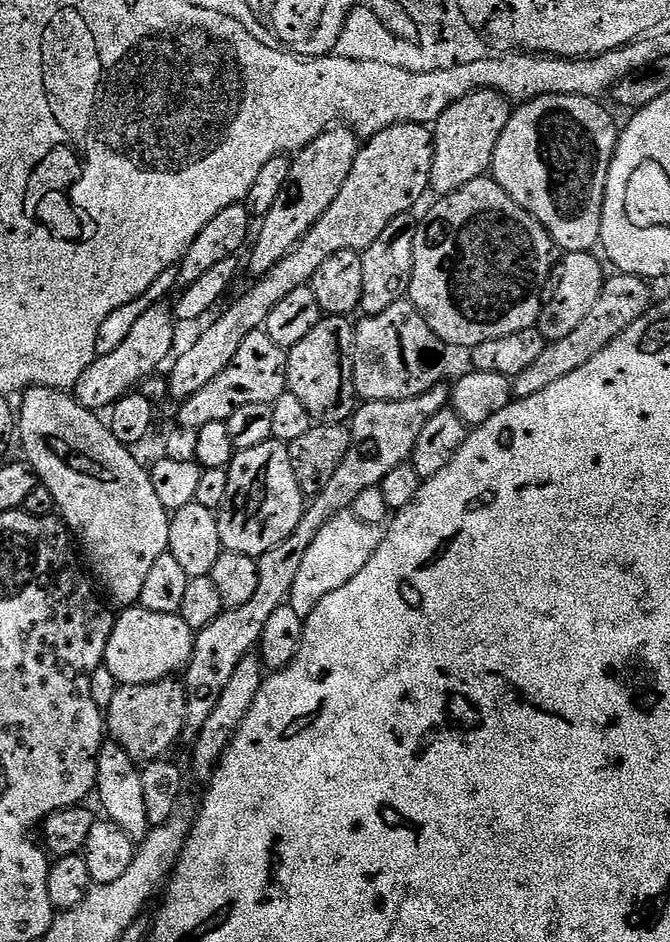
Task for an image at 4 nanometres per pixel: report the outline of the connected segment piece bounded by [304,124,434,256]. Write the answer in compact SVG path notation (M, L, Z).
M395 124L367 137L360 153L354 158L354 166L350 166L350 178L346 178L342 190L338 190L338 198L330 202L330 210L326 210L326 214L314 222L304 237L307 240L332 240L332 256L342 250L363 253L365 248L384 235L386 226L390 226L398 214L412 212L415 204L424 195L429 195L434 162L433 135L433 129L427 124Z

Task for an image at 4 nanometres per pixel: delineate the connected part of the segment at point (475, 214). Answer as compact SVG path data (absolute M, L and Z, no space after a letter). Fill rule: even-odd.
M485 174L479 176L477 180L466 182L466 186L462 186L458 190L449 192L446 196L441 196L435 201L437 204L429 210L424 216L424 221L415 229L416 237L412 240L412 248L410 244L410 256L412 252L412 276L408 280L407 295L410 302L422 314L422 318L426 318L426 322L430 326L430 330L434 330L434 334L438 334L440 341L445 346L452 344L456 348L465 348L471 350L479 346L480 343L490 342L491 340L506 338L507 335L518 334L527 328L537 327L540 318L540 309L542 307L542 296L540 300L540 291L549 283L550 277L554 272L554 265L558 260L558 249L553 244L550 234L542 227L539 222L528 213L522 206L518 206L518 202L514 202L514 198L510 198L510 194L506 194L506 190L502 190L502 186L491 175Z

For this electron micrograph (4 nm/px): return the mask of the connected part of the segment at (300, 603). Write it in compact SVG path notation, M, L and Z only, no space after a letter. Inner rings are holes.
M351 511L341 512L333 516L318 530L314 542L310 542L310 550L306 550L306 558L302 558L302 567L298 570L298 578L294 578L290 603L294 614L307 618L318 606L326 594L334 594L334 590L342 590L354 574L358 574L374 558L374 550L382 542L385 529L379 524L362 522Z

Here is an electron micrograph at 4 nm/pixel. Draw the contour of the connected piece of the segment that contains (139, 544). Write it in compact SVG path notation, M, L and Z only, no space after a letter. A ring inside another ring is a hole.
M47 387L40 396L25 395L21 402L20 408L18 404L18 436L20 432L20 444L24 447L23 459L36 472L36 479L46 490L50 490L50 494L56 503L55 511L58 513L59 519L63 520L69 533L78 541L79 551L82 553L83 559L91 560L92 568L96 568L99 573L100 580L107 585L111 593L116 596L116 600L120 601L122 609L131 608L140 604L140 595L142 588L149 577L150 570L154 567L154 562L161 558L168 550L168 539L170 538L170 526L168 521L170 513L162 506L162 501L158 498L158 493L154 491L154 482L152 481L152 473L147 467L143 468L138 461L132 457L133 449L116 440L111 432L109 425L99 420L97 413L91 408L84 408L77 403L75 397L67 391L57 390L53 387Z

